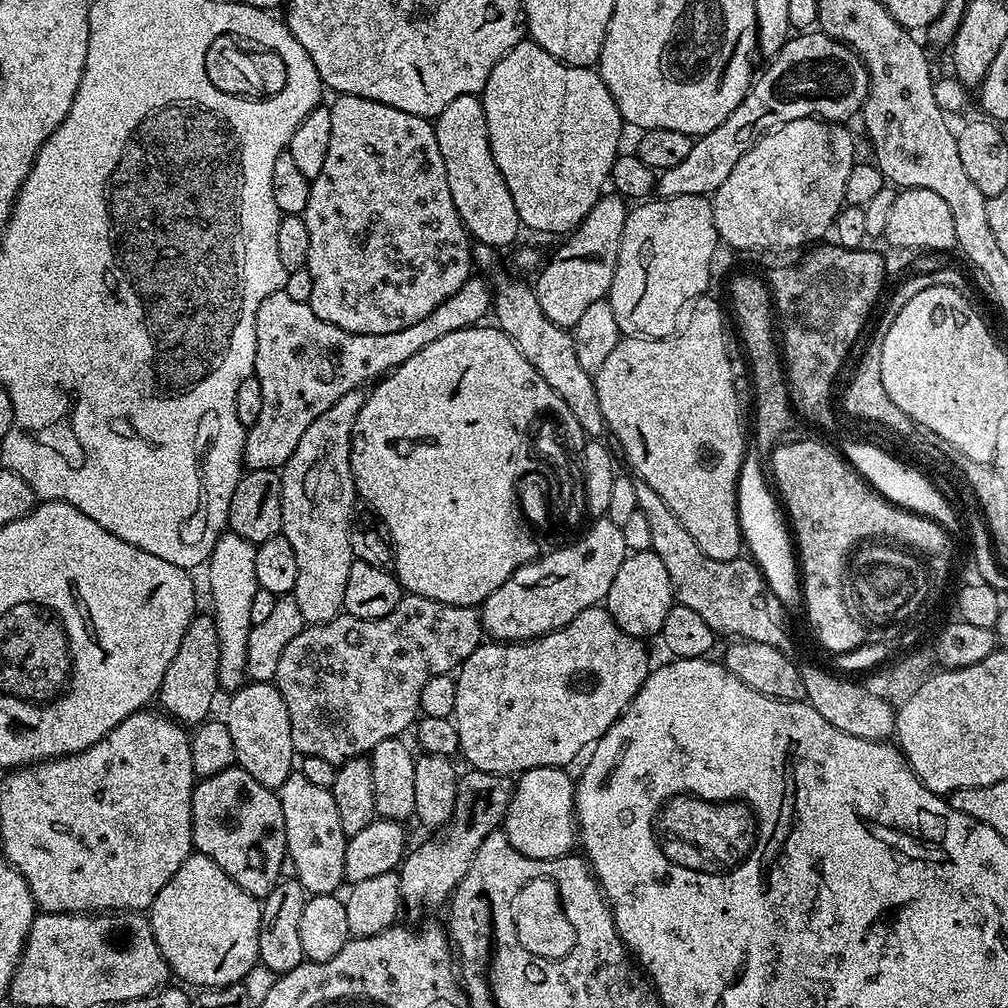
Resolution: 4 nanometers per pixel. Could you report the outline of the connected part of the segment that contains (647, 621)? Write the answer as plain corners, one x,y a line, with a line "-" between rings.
651,550
629,552
622,566
618,566
618,575
610,585
606,601
608,613
616,625
631,636
655,637
662,630
662,622
666,622
666,614
670,614
673,603
670,574
666,574
662,558
658,558
658,554

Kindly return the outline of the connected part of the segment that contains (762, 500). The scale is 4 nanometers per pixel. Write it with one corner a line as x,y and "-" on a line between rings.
745,455
744,464
740,468
740,485
736,491
744,543
747,551
752,551
751,559
760,568
760,573
766,578
766,582
772,587
776,597
785,606
799,605
802,600
802,580
798,575
798,556
794,551
794,540
790,535
785,513
770,487
769,477
765,469
764,472
760,469
759,458
761,457
756,456

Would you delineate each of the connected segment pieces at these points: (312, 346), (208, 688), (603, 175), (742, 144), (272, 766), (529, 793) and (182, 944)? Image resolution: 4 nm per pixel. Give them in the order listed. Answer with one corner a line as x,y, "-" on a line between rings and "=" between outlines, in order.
469,278
462,287
442,306
430,310
422,322
414,322
414,326
406,326
406,330
394,330
390,334
354,334
342,330
338,326
330,326
330,322
322,322
318,314
308,303
294,302
290,294
284,291
270,294
258,306
256,315
256,370
258,386
262,386
262,414
258,414
258,422
250,426
244,433
244,468
248,470
280,470
285,462
294,454
294,446
298,446
298,438
306,434
306,426
318,418
318,414
326,414
342,394
357,391
369,380
375,381
397,368
406,358
414,358
418,350
430,346
430,342
438,342
445,334
454,330
470,328
481,323
484,315
489,315
492,307
492,289
476,278
=
197,614
186,626
186,634
182,634
182,642
178,646
178,654
174,654
174,662
166,666
166,674
162,678
162,686
158,693
159,707
173,720
184,726
195,726
207,719
212,708
212,699
220,688
218,678
218,630
216,622
208,614
=
521,42
496,63
494,70
490,70
482,99
492,157
506,182
506,190
510,190
510,198
514,198
514,210
518,210
521,225
536,232
571,232
605,191
621,151
620,131
626,128
599,71
595,67
563,64
546,54
542,46
=
804,30
793,35
782,46
778,55
771,57
769,64
772,65
761,76
759,73
753,79
752,87
749,88
746,98
742,98
738,110
734,110
734,114
730,114
730,118
726,118
726,122
722,122
718,130
710,130
710,134
699,137
693,143
690,154
686,154
686,158
682,158
678,166
670,166
659,173
656,192
661,197
711,197
712,193
718,190
718,186
722,186
722,182
730,178
730,170
738,166
738,158
742,158
742,154
746,154
761,136
795,120
819,118
829,122
848,122
855,112
857,115
863,109
864,99
868,97
868,71
860,57
842,42
830,39
826,33
819,30
=
248,682
243,688
237,688
228,700
226,723
230,730
230,739
234,741
236,764
250,778
262,782
262,786
278,790
282,782
294,770
294,753
290,738
290,714
286,714
286,702
272,682
=
531,768
515,777
512,797
504,814
504,837
526,858
558,860
578,844
576,785
564,768
=
193,851
191,856
174,870
170,882
158,890
158,898
154,898
150,909
150,919
154,938
158,942
158,950
162,950
162,958
168,964
169,973
176,976
185,985
193,984
193,989
207,990
225,988
231,984
239,984
251,968
256,967
259,956
259,926
261,901
251,896
238,882
234,882
210,858
201,852

